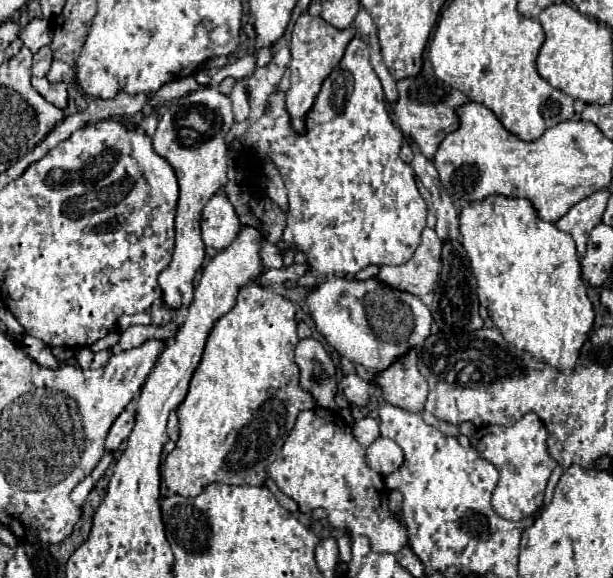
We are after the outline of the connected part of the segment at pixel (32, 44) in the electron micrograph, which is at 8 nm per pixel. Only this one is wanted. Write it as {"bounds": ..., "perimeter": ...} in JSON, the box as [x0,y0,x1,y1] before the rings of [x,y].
{"bounds":[20,19,53,53],"perimeter":[[[32,19],[20,33],[24,47],[36,53],[40,47],[52,43],[53,33],[50,34],[50,25],[46,19]]]}

